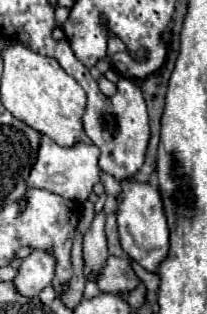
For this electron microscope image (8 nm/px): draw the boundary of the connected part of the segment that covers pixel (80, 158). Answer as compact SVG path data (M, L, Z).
M41 135L37 159L27 177L27 187L45 189L45 191L51 191L55 195L61 195L73 201L85 201L91 195L93 185L99 183L101 171L99 171L97 159L99 159L99 149L91 141L79 141L71 147L61 147L53 143L47 135Z

